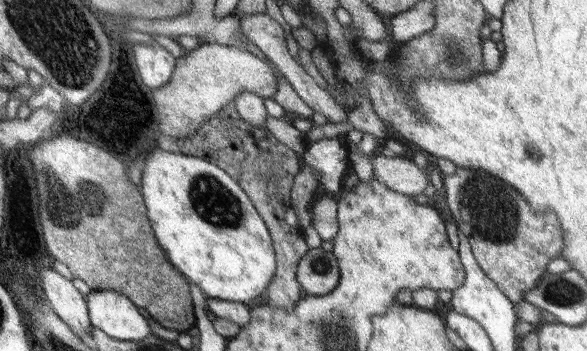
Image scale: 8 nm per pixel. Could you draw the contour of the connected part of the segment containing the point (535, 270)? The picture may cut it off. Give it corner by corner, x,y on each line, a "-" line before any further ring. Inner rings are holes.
457,167
454,174
443,176
443,185
446,189
445,201
453,221
467,237
478,265
513,304
521,302
525,293
532,291
539,283
539,279
547,271
550,259
559,257
559,253
563,251
563,229
556,214
551,211
535,213
526,198
511,185
481,170

